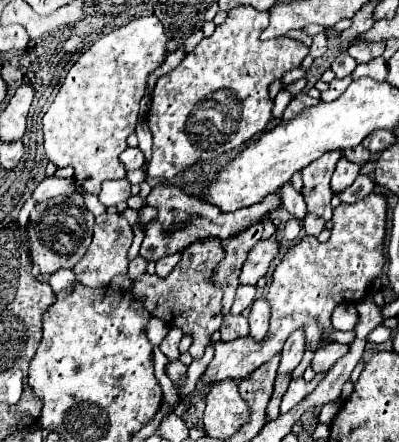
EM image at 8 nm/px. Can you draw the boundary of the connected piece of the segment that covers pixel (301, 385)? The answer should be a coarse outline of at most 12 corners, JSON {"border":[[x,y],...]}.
{"border":[[327,373],[313,381],[295,377],[281,401],[281,413],[291,411]]}

